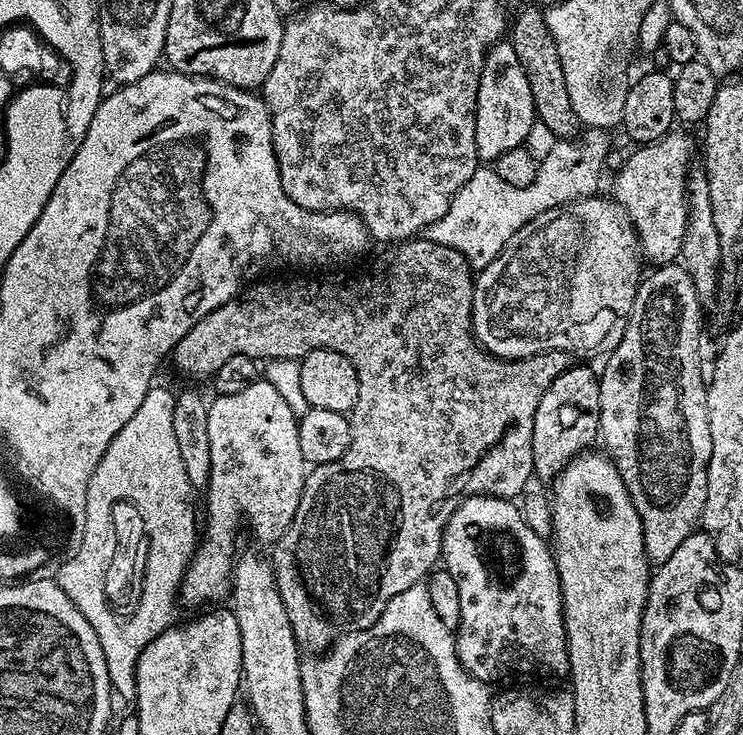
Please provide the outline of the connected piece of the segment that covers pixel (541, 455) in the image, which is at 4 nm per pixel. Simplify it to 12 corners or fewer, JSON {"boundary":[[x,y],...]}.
{"boundary":[[568,368],[534,414],[532,470],[555,481],[597,443],[600,378]]}

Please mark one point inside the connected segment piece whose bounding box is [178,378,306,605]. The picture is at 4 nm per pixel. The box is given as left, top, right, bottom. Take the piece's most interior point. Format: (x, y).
(256, 467)

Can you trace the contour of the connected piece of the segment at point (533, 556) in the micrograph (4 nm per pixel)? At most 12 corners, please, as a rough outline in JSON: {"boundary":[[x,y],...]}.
{"boundary":[[511,499],[444,525],[456,657],[474,679],[564,676],[549,541]]}

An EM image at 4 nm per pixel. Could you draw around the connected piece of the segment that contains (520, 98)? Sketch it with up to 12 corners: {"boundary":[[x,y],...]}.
{"boundary":[[511,42],[484,53],[474,126],[494,162],[527,141],[536,119]]}

